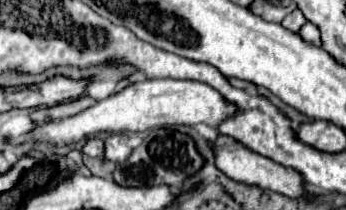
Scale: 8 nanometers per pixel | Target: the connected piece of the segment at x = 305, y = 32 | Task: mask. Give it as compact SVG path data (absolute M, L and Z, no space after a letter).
M305 22L301 28L299 28L299 32L297 32L305 42L309 42L309 44L313 44L313 46L321 46L321 34L319 34L319 28L315 26L315 24L311 24L311 22Z

